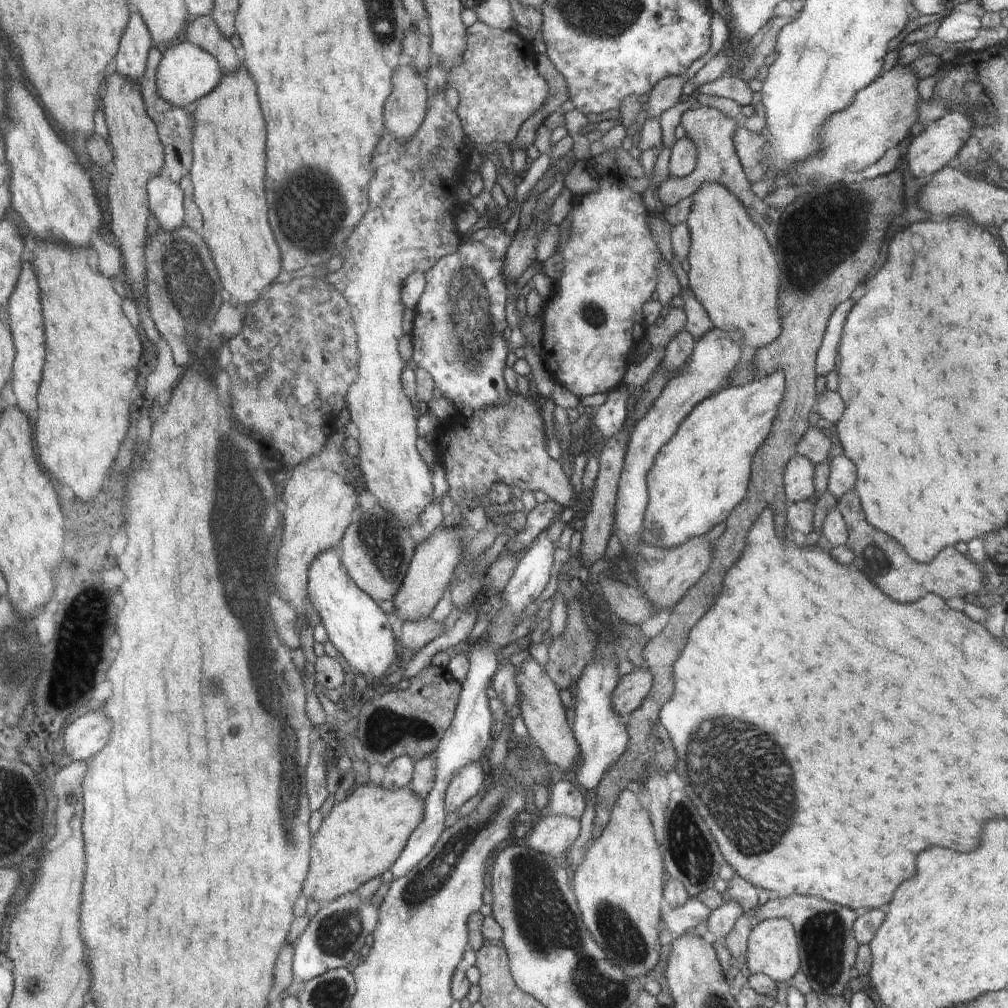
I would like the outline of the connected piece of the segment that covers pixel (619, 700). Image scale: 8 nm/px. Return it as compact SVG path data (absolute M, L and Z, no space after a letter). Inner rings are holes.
M634 670L619 677L613 690L612 706L622 717L636 711L645 702L653 688L653 675L646 671Z

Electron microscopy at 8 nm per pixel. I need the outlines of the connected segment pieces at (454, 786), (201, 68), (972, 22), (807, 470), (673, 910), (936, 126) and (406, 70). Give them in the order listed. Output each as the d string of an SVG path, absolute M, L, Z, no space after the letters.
M480 762L464 767L451 781L445 792L445 808L447 812L458 812L469 798L476 796L487 782Z
M184 41L167 48L159 70L159 91L166 102L183 109L191 108L196 101L217 88L222 76L224 76L222 66L209 51Z
M954 10L940 20L937 38L942 42L966 42L976 38L981 26L981 17Z
M802 453L789 458L784 474L784 490L788 503L808 501L814 496L814 462Z
M689 897L683 905L668 907L665 917L662 918L663 926L677 938L694 930L697 924L706 923L711 909L700 899Z
M948 111L940 119L926 123L923 132L915 136L908 146L905 159L908 160L910 172L921 180L935 176L942 166L948 164L965 146L966 140L972 136L972 122L970 114L960 111Z
M402 59L398 74L394 74L394 94L390 94L390 102L386 102L388 131L403 141L414 136L426 116L426 98L424 76Z

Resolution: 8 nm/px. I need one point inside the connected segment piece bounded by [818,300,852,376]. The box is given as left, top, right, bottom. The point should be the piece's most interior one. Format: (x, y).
(829, 350)

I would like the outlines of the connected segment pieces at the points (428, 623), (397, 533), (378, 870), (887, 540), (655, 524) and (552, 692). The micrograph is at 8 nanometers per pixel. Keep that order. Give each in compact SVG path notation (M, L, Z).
M431 618L418 622L405 621L399 644L403 649L408 648L412 652L418 652L442 633L444 633L444 621L435 622Z
M377 503L364 510L358 520L345 530L338 552L353 581L366 591L366 594L382 602L393 600L399 591L417 545L417 540L409 528L392 511Z
M358 785L345 800L338 801L322 820L322 828L314 834L314 858L309 865L310 878L306 878L306 898L318 904L328 904L348 893L354 893L371 878L381 876L397 862L408 844L409 836L424 817L424 801L413 793L410 786L385 789L380 785Z
M855 489L841 496L838 508L849 532L847 544L856 556L852 566L858 566L858 570L866 570L866 574L870 574L870 578L874 578L874 582L878 582L878 586L882 586L882 590L890 594L890 598L898 598L898 602L916 602L924 594L934 592L950 600L974 594L982 586L978 566L958 554L956 548L942 549L932 562L926 564L915 561L892 536L876 530L876 527L870 524L865 517L861 497Z
M778 370L773 375L766 375L764 378L754 379L751 384L746 386L730 385L711 397L705 398L701 403L698 403L690 414L682 421L674 436L660 449L656 455L654 464L647 472L647 489L649 494L649 501L647 510L644 515L644 524L646 527L641 532L641 542L647 545L652 545L661 549L673 549L677 546L684 545L686 541L690 541L696 537L702 537L710 532L716 524L728 520L729 514L745 500L748 494L749 482L752 480L752 462L758 450L772 432L773 422L776 420L778 409L781 406L781 401L785 396L785 376L784 373Z
M531 656L525 660L521 666L516 667L515 681L517 692L520 696L521 717L524 724L527 726L528 734L535 741L535 744L540 748L540 752L552 767L560 768L564 772L575 765L579 758L579 744L576 742L575 736L566 721L566 713L564 702L560 699L559 688L554 684L554 681L547 673L547 669L542 667L536 659Z

